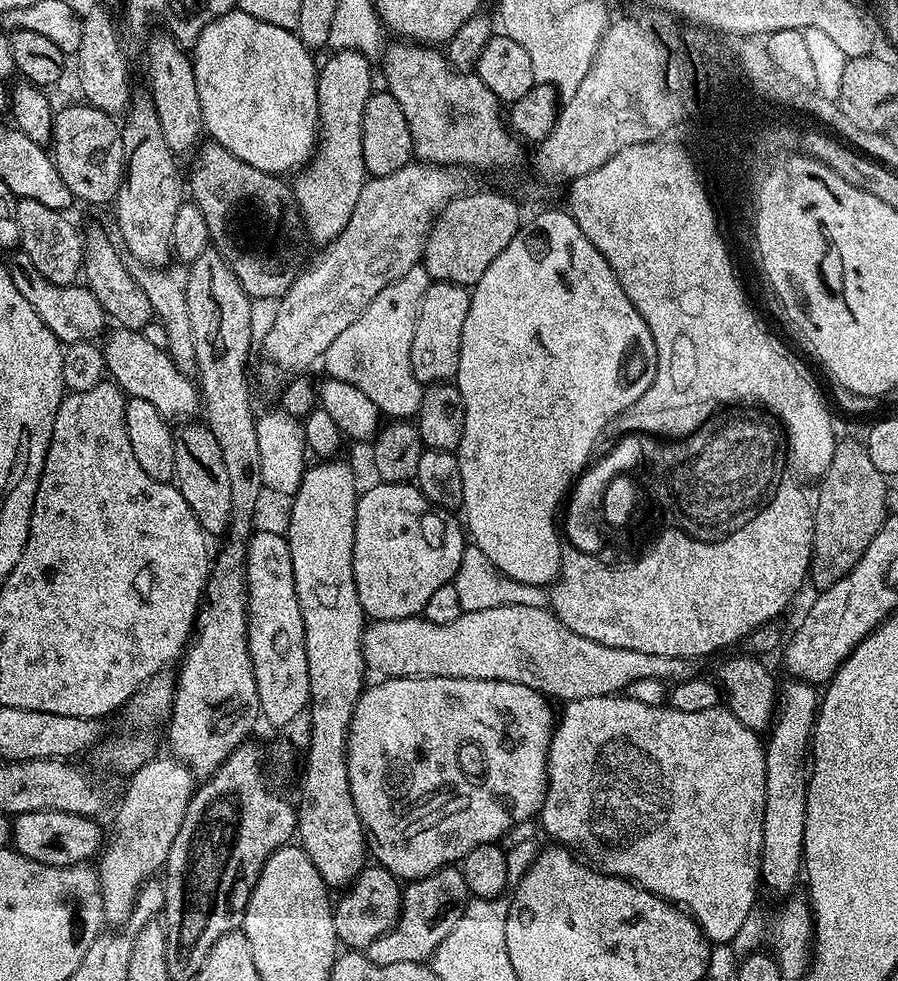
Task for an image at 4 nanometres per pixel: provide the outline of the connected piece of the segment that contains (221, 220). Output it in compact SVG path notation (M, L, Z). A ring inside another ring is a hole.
M215 142L201 143L194 159L196 161L192 164L192 173L189 176L187 173L186 184L192 187L191 203L196 204L198 210L202 210L202 218L206 218L211 247L223 258L226 266L230 266L234 278L238 278L242 290L246 290L253 301L275 301L284 296L305 263L304 248L300 245L302 217L291 187L287 183L284 185L279 175L263 172L250 166L250 162L242 162L242 158L234 158L230 150Z

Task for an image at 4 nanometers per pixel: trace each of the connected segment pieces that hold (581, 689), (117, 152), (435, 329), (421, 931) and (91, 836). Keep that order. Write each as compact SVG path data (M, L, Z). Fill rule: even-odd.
M517 604L461 612L454 622L445 624L425 620L423 615L372 620L365 627L360 645L365 665L371 671L373 668L381 672L379 675L384 678L421 676L518 682L559 702L620 694L638 678L677 682L690 672L687 659L602 646L602 642L574 634L548 608Z
M87 102L72 104L55 113L52 118L50 155L62 182L70 186L70 194L84 204L108 204L116 199L120 183L124 180L126 153L124 134L109 113Z
M448 280L429 283L414 322L414 340L410 342L410 366L414 378L422 385L438 384L453 379L458 370L458 350L462 322L470 308L471 291L465 285L451 284Z
M456 866L439 868L434 874L411 881L400 897L400 916L396 925L386 934L374 938L374 942L370 942L366 950L368 960L375 964L427 961L435 954L442 938L446 938L446 934L454 930L454 922L462 918L469 899L466 878Z
M27 812L12 820L11 843L17 852L21 852L34 862L65 868L71 864L91 861L91 856L95 857L101 851L106 840L106 832L96 824L99 823L91 816L79 816L69 812Z

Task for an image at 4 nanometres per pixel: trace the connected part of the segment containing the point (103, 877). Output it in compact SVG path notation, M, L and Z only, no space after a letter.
M167 759L148 760L127 777L125 788L123 785L115 809L116 821L112 824L112 832L110 828L110 839L98 863L104 918L109 925L127 925L138 890L168 863L170 846L174 846L174 838L178 838L178 830L182 830L182 818L186 818L188 803L192 800L194 777L179 760Z

